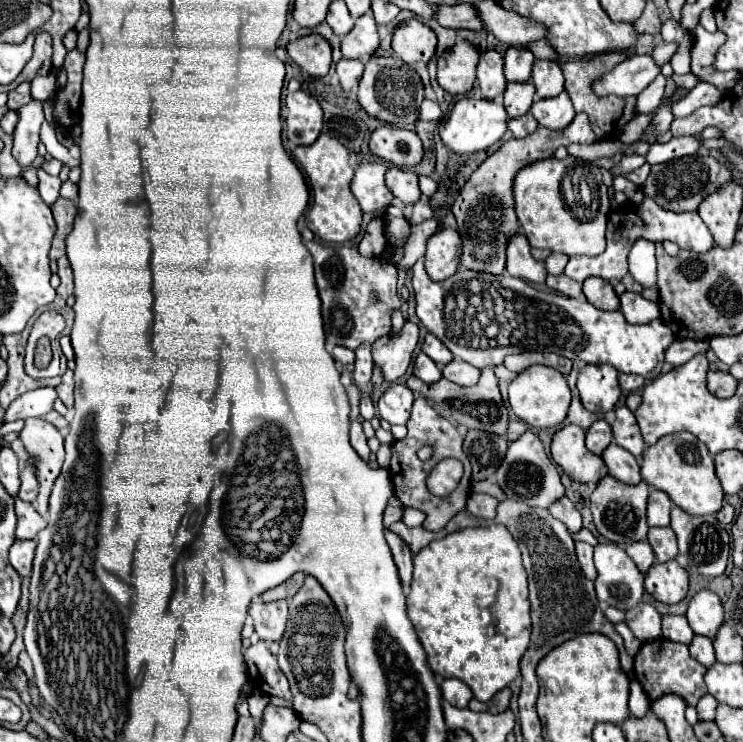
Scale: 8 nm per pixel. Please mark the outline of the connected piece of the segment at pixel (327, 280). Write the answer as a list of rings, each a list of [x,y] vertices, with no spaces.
[[[309,241],[307,249],[313,255],[315,263],[315,281],[319,289],[319,297],[323,301],[323,323],[325,323],[325,335],[329,345],[343,345],[349,349],[357,349],[363,343],[375,343],[379,337],[385,337],[391,333],[391,315],[393,311],[401,309],[401,303],[397,294],[398,270],[395,265],[383,261],[383,259],[365,259],[359,255],[355,247],[345,245],[321,245],[317,241]]]

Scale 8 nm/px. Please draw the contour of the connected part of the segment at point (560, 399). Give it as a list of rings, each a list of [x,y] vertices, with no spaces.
[[[533,365],[519,373],[509,383],[509,403],[513,413],[525,421],[527,425],[535,429],[549,429],[555,425],[561,425],[571,403],[571,391],[567,385],[567,379],[553,367],[547,365]]]

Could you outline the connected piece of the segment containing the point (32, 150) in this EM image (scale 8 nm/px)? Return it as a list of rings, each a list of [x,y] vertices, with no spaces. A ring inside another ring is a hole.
[[[33,101],[27,107],[19,109],[19,123],[13,133],[13,157],[21,167],[29,167],[37,157],[39,143],[39,127],[43,123],[43,105],[41,101]]]

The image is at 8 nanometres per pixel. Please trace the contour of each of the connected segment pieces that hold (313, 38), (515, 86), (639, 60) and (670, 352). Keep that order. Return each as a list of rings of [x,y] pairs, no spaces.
[[[315,33],[291,41],[287,45],[287,53],[311,77],[323,77],[331,67],[331,47],[327,39]]]
[[[531,81],[527,83],[507,83],[505,89],[505,109],[509,117],[525,115],[535,99],[535,87]]]
[[[631,55],[625,61],[617,63],[611,71],[597,77],[591,89],[597,97],[607,97],[607,95],[637,97],[659,73],[661,67],[653,61],[651,55]]]
[[[683,339],[683,341],[673,341],[669,349],[665,351],[665,361],[671,367],[683,365],[689,361],[697,351],[707,351],[709,343],[707,341],[693,341],[693,339]]]

